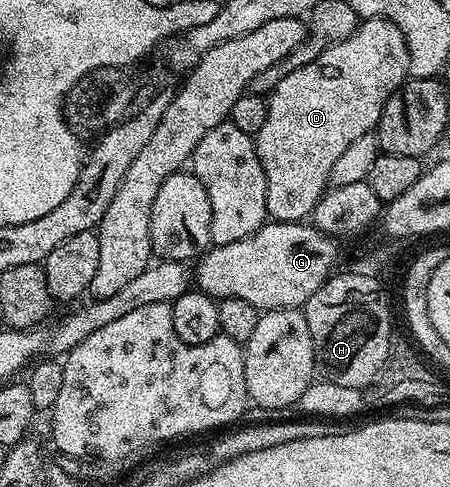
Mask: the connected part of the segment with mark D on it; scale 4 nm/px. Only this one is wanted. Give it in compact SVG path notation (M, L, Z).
M367 17L347 39L327 46L315 59L279 79L267 97L267 120L255 134L267 179L265 212L272 220L304 222L312 214L339 155L359 135L376 130L386 99L408 77L409 52L403 31L382 17Z

